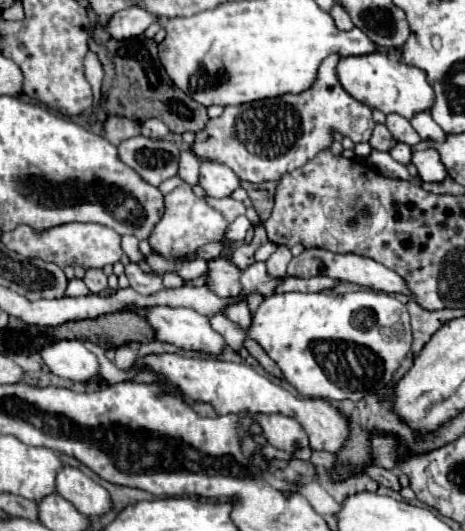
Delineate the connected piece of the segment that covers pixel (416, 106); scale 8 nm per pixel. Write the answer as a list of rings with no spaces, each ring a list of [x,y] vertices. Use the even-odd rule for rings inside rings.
[[[374,51],[368,55],[356,55],[356,57],[344,57],[338,61],[336,75],[340,85],[348,95],[352,95],[356,101],[368,105],[370,109],[380,109],[382,113],[400,113],[406,119],[412,119],[418,111],[428,111],[434,99],[434,91],[426,81],[424,71],[410,67],[402,61],[390,61],[382,53]]]

